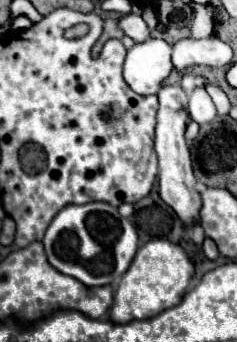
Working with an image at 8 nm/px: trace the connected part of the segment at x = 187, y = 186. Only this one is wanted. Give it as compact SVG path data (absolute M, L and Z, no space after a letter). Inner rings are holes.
M162 86L158 92L158 122L156 122L156 154L158 154L158 178L160 178L160 198L180 216L184 226L200 222L200 194L194 190L194 174L192 174L192 160L190 150L184 140L184 130L190 122L188 114L188 96L186 92L174 86Z

